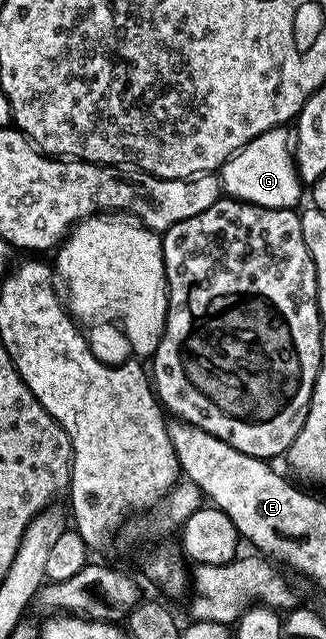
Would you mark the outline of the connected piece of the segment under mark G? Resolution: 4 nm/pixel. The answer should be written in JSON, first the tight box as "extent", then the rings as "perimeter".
{"extent":[220,126,304,209],"perimeter":[[[280,126],[260,133],[260,137],[244,145],[222,164],[220,182],[223,192],[229,198],[268,209],[294,209],[303,202],[301,199],[304,184],[294,163],[292,135],[286,130],[285,126]]]}

